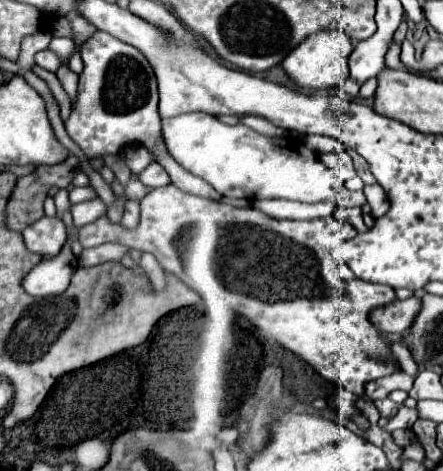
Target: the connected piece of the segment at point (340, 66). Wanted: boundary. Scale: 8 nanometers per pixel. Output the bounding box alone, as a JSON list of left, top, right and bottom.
[282,28,354,90]

